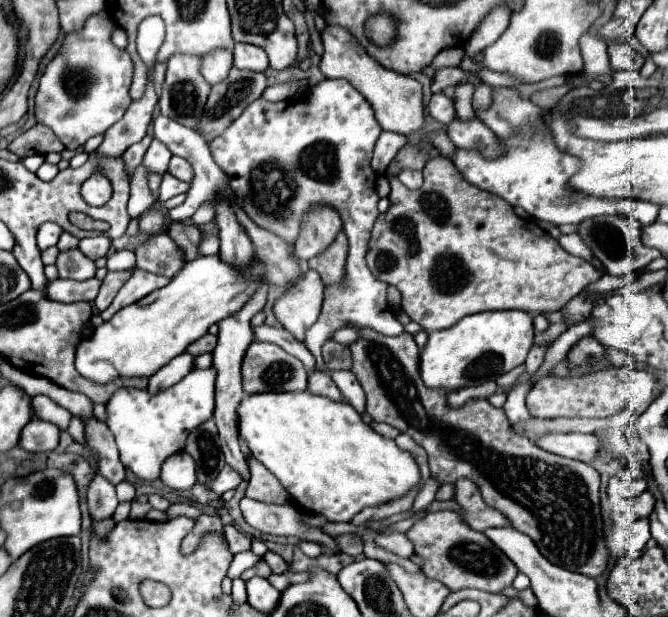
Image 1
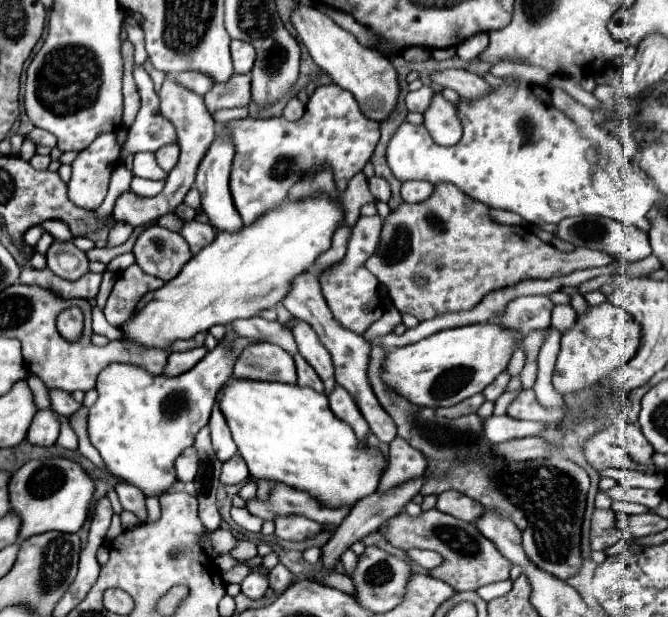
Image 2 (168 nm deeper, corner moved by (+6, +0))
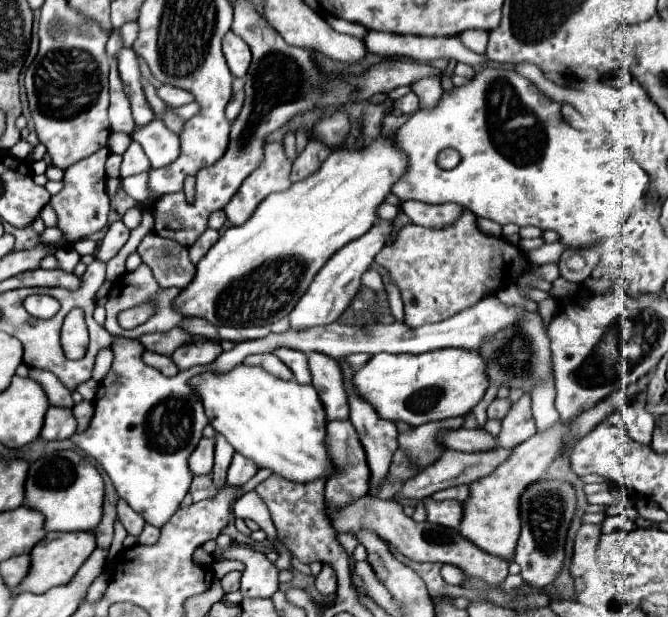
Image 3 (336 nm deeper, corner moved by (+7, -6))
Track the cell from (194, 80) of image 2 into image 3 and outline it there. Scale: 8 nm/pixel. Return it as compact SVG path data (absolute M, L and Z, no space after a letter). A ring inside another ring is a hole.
M163 84L163 86L157 90L157 94L159 94L159 98L161 98L165 104L169 104L169 106L173 106L173 108L179 108L179 106L185 106L185 104L193 102L193 94L189 94L187 90L181 90L181 88L177 88L177 86L169 86L169 84Z

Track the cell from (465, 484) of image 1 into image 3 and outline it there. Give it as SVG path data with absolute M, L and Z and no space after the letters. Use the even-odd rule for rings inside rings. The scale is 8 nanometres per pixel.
M425 498L425 508L427 508L427 520L433 524L441 524L447 528L457 528L461 524L461 512L463 504L457 500L445 500L445 502L435 502L431 498Z

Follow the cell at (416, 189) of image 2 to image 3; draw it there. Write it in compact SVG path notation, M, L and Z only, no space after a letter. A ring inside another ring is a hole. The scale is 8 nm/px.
M405 200L401 202L401 208L415 224L429 228L443 228L453 224L463 210L459 204L425 204L417 200Z

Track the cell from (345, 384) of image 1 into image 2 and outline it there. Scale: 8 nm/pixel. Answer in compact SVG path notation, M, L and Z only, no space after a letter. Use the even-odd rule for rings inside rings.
M336 386L328 398L330 398L330 408L332 408L334 416L340 418L342 422L346 422L354 430L360 446L366 446L366 438L370 434L370 428L368 428L366 420L362 420L362 414L358 412L356 404L350 400L350 394L342 386Z

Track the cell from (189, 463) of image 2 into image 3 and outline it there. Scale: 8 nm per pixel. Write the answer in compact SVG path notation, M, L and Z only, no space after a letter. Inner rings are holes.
M203 438L189 456L189 470L193 476L209 474L213 468L213 438Z

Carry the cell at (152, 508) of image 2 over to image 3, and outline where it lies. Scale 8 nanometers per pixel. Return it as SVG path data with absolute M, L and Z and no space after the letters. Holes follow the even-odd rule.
M146 523L142 533L138 538L139 544L153 545L160 537L160 529Z

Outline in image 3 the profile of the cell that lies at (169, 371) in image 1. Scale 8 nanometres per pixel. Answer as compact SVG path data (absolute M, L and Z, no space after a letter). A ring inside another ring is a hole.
M195 340L187 346L181 346L179 350L173 352L171 360L175 362L175 366L179 370L189 370L193 366L199 366L199 364L207 364L207 362L213 362L217 356L221 354L221 346L219 342L211 342L211 340Z

